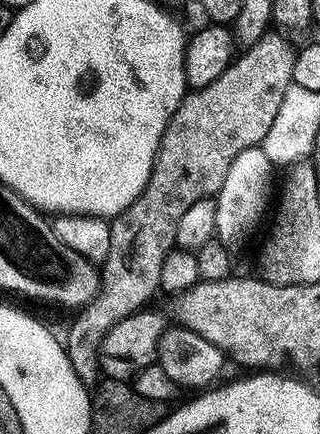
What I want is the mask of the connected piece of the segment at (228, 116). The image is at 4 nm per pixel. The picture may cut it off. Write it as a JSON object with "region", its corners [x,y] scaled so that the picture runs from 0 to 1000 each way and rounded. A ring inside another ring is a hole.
{"region":[[[838,71],[809,97],[756,115],[725,138],[722,152],[691,164],[691,173],[678,173],[666,191],[653,191],[653,200],[588,212],[553,256],[541,256],[522,300],[503,311],[497,343],[484,350],[484,373],[441,449],[416,459],[416,468],[403,468],[391,486],[344,502],[334,532],[341,578],[331,601],[316,611],[316,680],[259,705],[238,728],[250,730],[213,753],[209,776],[203,774],[209,825],[263,887],[284,892],[313,876],[309,793],[322,788],[334,765],[403,726],[463,710],[484,675],[500,673],[503,613],[516,606],[516,588],[528,588],[550,571],[547,544],[566,495],[578,495],[578,486],[591,486],[603,468],[669,456],[703,422],[703,403],[716,403],[716,382],[728,378],[728,366],[741,366],[753,348],[809,339],[838,309],[894,205],[916,194],[909,175],[925,115],[909,113],[894,90],[900,92],[881,74]]]}

